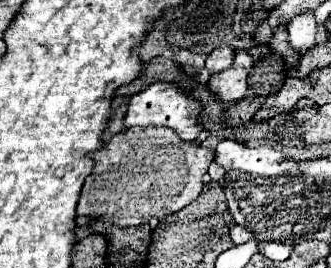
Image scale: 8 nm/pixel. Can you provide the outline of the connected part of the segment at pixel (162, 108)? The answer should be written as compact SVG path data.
M153 83L147 89L143 89L141 93L131 95L129 103L127 103L127 113L123 117L123 127L169 127L173 129L183 141L193 141L199 133L201 127L197 125L197 115L201 111L199 101L191 99L185 91L179 91L177 87L169 85L169 83Z

